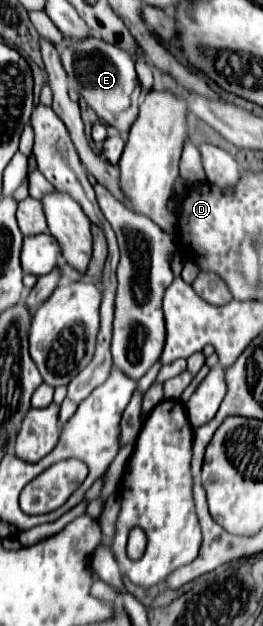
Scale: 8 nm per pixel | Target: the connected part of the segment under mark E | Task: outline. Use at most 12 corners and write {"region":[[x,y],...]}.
{"region":[[64,37],[68,83],[126,137],[138,117],[132,57]]}

